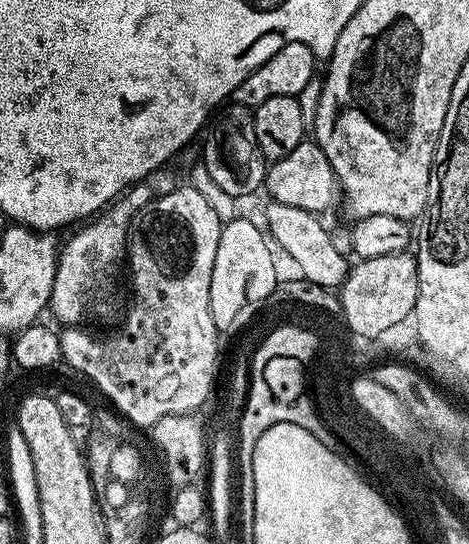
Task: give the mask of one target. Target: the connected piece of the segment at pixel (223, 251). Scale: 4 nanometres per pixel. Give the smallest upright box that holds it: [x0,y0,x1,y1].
[212,215,280,335]

